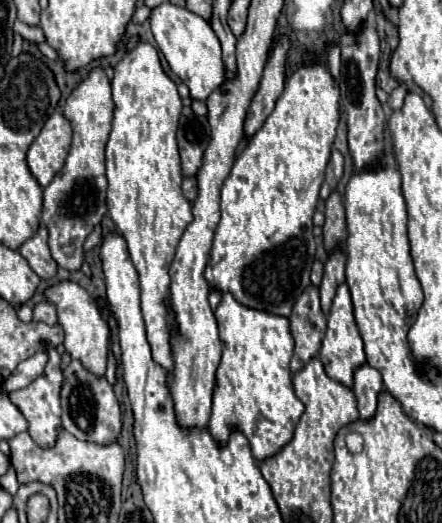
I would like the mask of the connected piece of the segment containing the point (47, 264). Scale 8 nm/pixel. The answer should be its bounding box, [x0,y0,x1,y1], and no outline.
[19,225,57,279]

